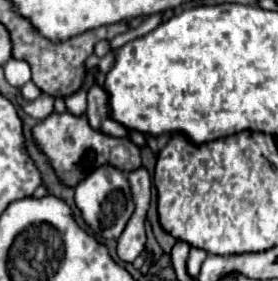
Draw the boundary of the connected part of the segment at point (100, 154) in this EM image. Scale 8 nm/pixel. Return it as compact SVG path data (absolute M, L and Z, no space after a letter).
M51 113L47 119L43 119L31 129L31 137L33 137L33 143L39 147L39 151L47 155L49 165L53 167L55 175L65 187L79 185L79 181L83 181L83 177L87 177L93 169L97 169L99 165L107 165L111 149L115 147L123 147L127 151L127 155L121 157L117 169L131 173L131 169L139 169L141 165L141 151L137 145L133 145L127 139L115 139L115 137L107 137L101 131L93 131L85 115L75 117L71 113L63 113L63 115Z

